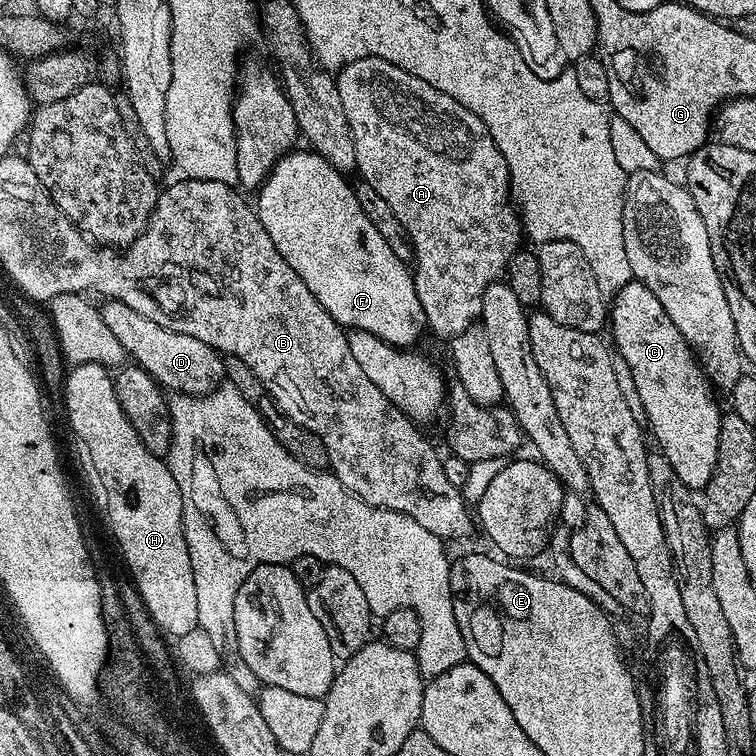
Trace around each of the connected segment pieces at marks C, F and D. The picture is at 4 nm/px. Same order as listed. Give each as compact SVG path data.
M632 279L630 283L628 283L626 286L622 286L622 290L618 290L616 292L616 295L611 297L610 300L610 332L612 328L612 340L611 343L614 345L616 343L616 348L615 351L621 356L622 359L626 362L626 366L630 366L630 374L634 374L634 386L638 386L638 398L642 398L642 406L644 407L644 416L646 417L646 421L648 420L647 427L650 429L652 427L652 432L654 435L656 435L656 440L658 443L658 448L659 451L664 453L664 457L667 458L667 460L670 462L670 466L674 466L674 474L678 474L678 478L684 485L686 485L687 488L693 489L693 490L703 490L707 484L711 480L711 476L714 474L715 470L715 464L716 464L716 459L718 458L718 438L719 438L719 426L720 426L720 419L722 417L722 409L720 410L719 406L716 405L716 396L717 393L714 391L714 385L711 380L708 379L707 374L704 372L703 368L700 367L700 362L699 360L696 359L696 353L692 351L692 347L689 346L689 344L686 342L686 338L682 338L682 334L678 330L678 326L674 326L674 322L670 322L670 314L666 314L666 310L662 310L662 302L658 302L658 298L654 298L654 294L648 287L646 287L644 284L641 284L639 280L637 279Z
M292 150L277 161L275 166L273 166L272 172L269 173L264 183L258 189L260 197L254 200L256 214L262 222L262 226L266 226L266 234L270 234L270 242L274 242L274 246L278 246L278 254L282 254L282 258L286 258L286 262L290 262L290 270L294 270L294 274L298 274L298 278L302 278L302 282L306 282L306 290L310 290L310 294L314 294L314 298L318 298L318 302L324 307L326 314L330 314L330 318L334 318L339 322L341 328L345 330L369 331L370 334L376 335L395 348L407 349L409 346L415 345L412 343L423 332L426 332L426 325L424 323L422 302L418 302L416 281L409 265L400 261L397 255L390 250L390 247L386 246L386 241L378 234L377 227L366 218L362 206L358 204L358 199L355 198L355 190L350 183L349 177L345 173L336 170L319 153L313 150L305 150L306 152L298 151Z
M108 298L103 303L99 305L100 314L106 326L110 326L110 334L118 338L125 353L148 371L159 382L161 388L173 388L173 393L185 396L202 396L221 383L224 376L221 353L206 346L206 342L198 342L198 338L190 338L190 334L178 334L166 326L158 326L158 322L150 322L146 314L130 310L130 306L126 306L126 302L121 300Z

